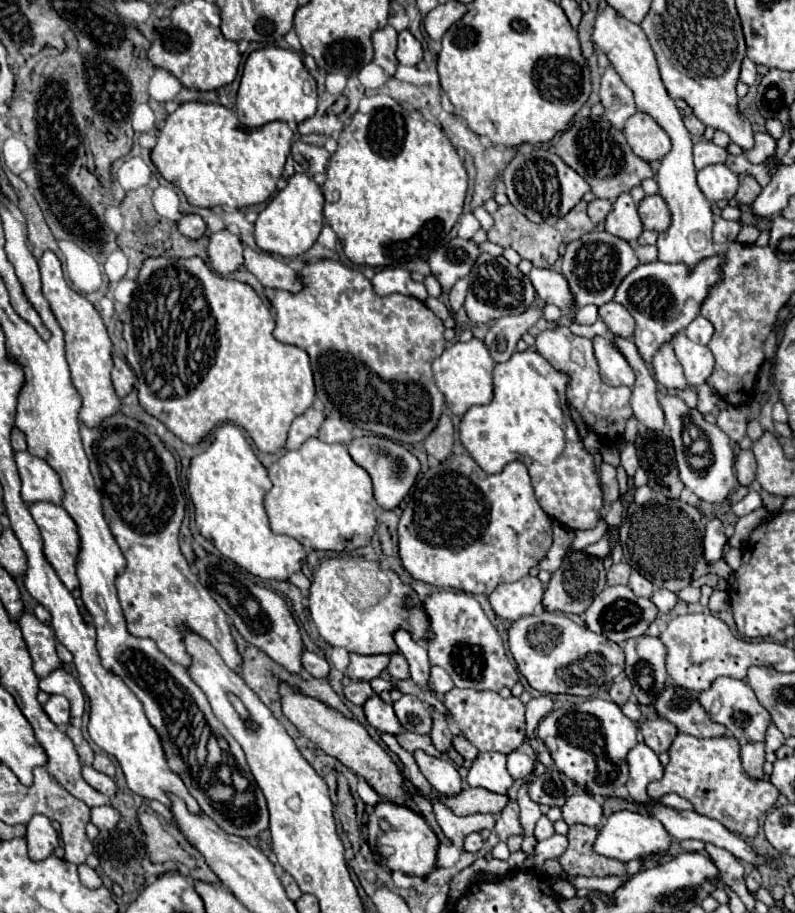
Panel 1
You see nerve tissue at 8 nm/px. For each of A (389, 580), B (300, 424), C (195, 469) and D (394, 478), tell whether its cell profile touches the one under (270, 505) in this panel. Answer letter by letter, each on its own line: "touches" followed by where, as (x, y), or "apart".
A: touches (347, 553)
B: touches (301, 444)
C: touches (267, 514)
D: touches (365, 471)

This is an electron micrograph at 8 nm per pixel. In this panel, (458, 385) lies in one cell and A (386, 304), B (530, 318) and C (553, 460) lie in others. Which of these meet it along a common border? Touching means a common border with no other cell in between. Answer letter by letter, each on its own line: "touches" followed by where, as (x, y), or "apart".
A: touches (434, 377)
B: touches (487, 350)
C: touches (476, 405)

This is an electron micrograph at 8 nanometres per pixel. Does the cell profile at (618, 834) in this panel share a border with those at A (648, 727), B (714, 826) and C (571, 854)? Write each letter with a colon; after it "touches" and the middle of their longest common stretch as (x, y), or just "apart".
A: apart
B: touches (661, 825)
C: touches (604, 855)

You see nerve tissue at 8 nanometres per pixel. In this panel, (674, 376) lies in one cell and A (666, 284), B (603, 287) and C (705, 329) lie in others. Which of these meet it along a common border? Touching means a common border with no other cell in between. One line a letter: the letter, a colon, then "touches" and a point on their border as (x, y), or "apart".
A: touches (655, 354)
B: apart
C: apart

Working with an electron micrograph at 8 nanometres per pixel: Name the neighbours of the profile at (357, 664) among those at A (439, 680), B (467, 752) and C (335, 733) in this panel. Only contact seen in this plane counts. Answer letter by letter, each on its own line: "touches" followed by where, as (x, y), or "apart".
A: apart
B: apart
C: apart

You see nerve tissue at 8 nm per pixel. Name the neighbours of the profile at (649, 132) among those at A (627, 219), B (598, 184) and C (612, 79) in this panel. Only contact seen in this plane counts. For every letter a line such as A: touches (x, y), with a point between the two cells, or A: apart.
A: apart
B: touches (633, 151)
C: touches (627, 119)

